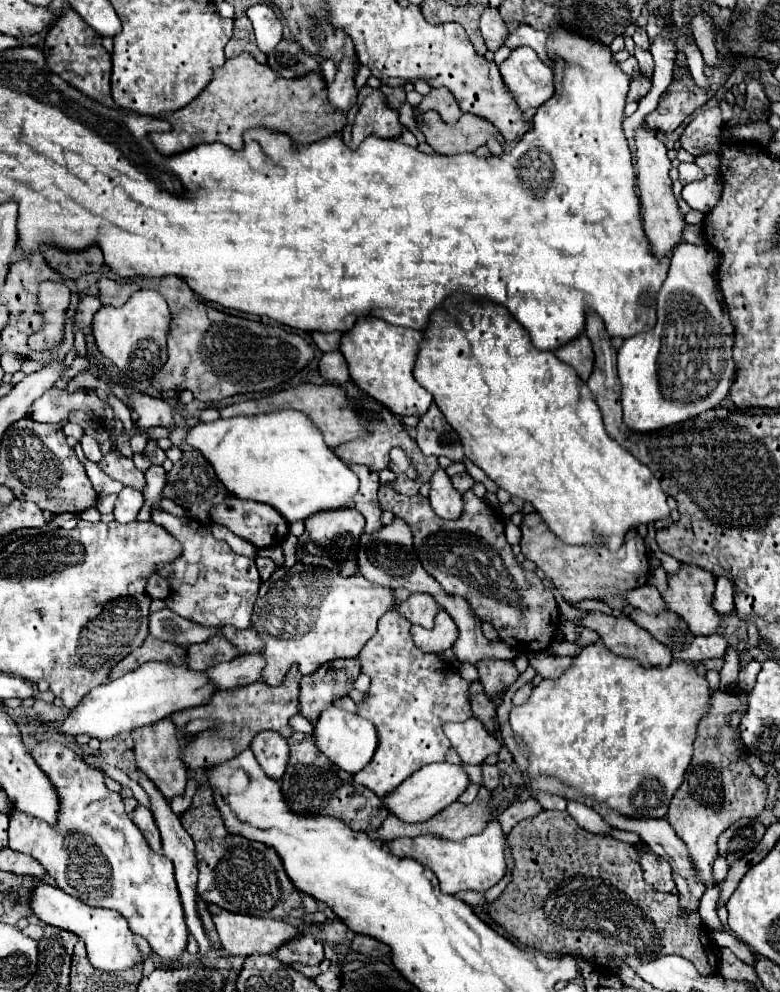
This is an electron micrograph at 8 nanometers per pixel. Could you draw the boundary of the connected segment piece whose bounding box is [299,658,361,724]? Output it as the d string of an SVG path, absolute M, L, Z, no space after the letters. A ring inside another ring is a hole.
M339 658L325 662L313 674L303 676L299 688L299 714L315 724L319 714L333 706L335 698L343 698L353 690L359 672L361 666L357 658Z

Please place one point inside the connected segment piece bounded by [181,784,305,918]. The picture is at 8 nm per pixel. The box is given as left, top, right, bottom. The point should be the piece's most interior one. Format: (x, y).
(231, 866)

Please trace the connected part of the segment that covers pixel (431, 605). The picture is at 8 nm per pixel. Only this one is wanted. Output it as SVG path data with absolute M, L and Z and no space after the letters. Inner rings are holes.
M421 592L411 594L405 602L397 606L397 612L401 616L405 616L409 622L415 622L423 628L433 628L433 618L437 610L439 610L439 604L429 594L421 594Z

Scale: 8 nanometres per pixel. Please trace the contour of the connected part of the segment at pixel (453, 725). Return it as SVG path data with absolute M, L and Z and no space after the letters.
M477 718L447 722L443 724L443 732L465 764L481 764L487 756L497 754L501 748L501 744L483 728L481 722L477 722Z

